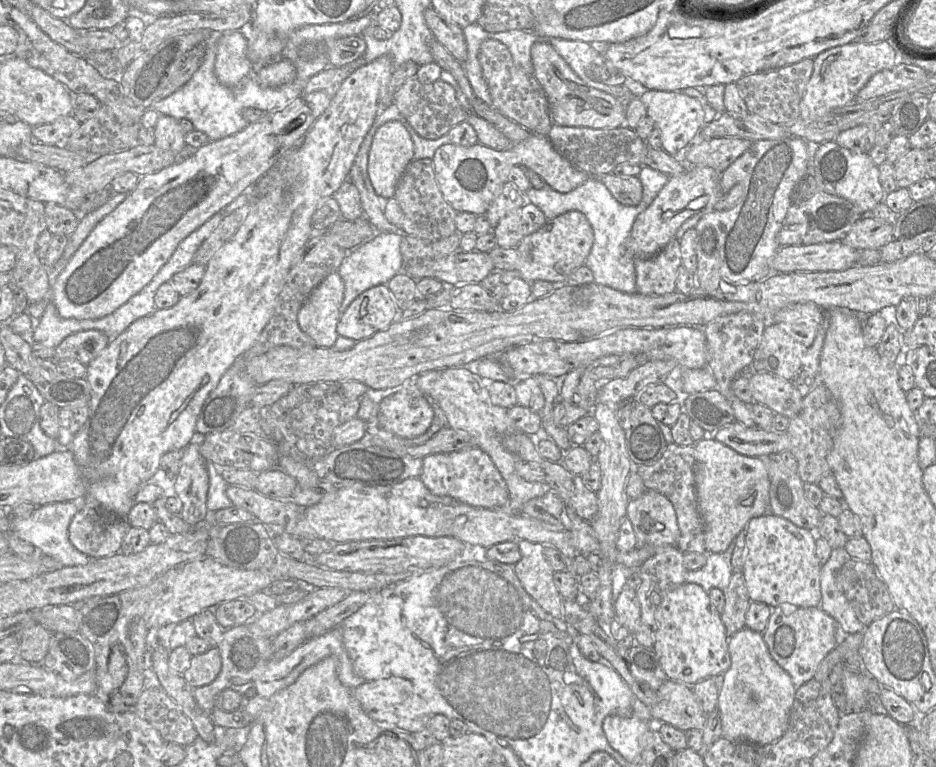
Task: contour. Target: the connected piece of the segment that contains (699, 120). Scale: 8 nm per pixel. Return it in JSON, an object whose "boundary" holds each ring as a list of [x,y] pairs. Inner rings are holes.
{"boundary":[[[647,90],[640,99],[647,109],[647,116],[653,120],[655,127],[661,131],[661,149],[680,160],[681,153],[691,144],[704,125],[704,110],[701,103],[696,98],[681,92],[658,90]]]}

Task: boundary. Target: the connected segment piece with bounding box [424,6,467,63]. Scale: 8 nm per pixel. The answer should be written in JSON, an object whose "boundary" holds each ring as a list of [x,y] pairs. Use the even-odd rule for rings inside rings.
{"boundary":[[[432,6],[424,11],[425,22],[440,44],[460,63],[467,58],[467,44],[463,29],[440,17]]]}

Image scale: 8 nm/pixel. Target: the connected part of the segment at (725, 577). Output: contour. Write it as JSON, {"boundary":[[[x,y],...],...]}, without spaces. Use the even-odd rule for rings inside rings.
{"boundary":[[[734,540],[722,553],[707,553],[706,564],[701,569],[688,571],[686,582],[697,583],[707,592],[713,588],[725,590],[733,574],[731,559],[735,547]]]}

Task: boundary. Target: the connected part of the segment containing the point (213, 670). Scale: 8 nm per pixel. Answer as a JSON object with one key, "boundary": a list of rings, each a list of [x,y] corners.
{"boundary":[[[217,647],[191,657],[190,665],[182,674],[185,681],[197,688],[212,683],[221,671],[221,656]]]}

